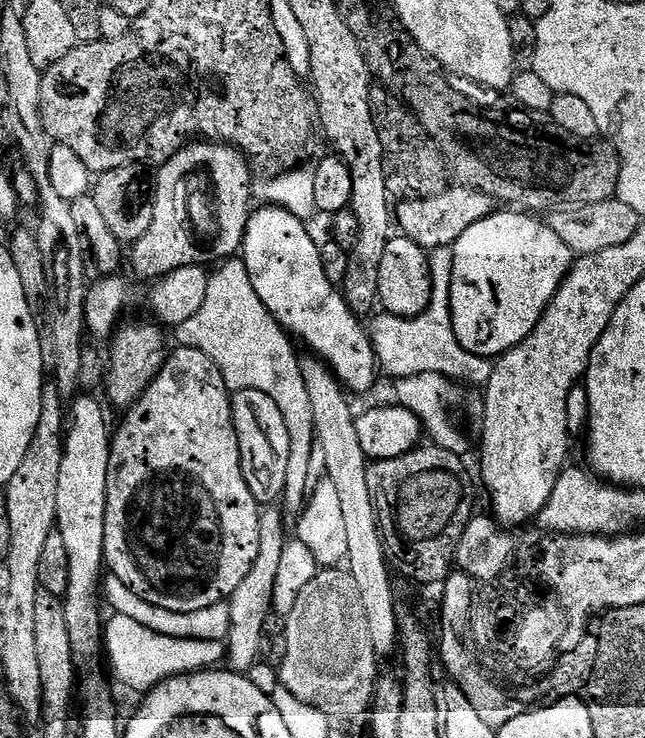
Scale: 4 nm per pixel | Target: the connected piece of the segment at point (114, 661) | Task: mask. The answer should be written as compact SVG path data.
M112 614L109 617L104 627L102 648L117 682L124 684L125 689L131 690L136 684L148 684L154 689L175 676L215 669L219 665L216 663L225 659L226 644L223 640L172 638L149 630L147 626L142 626L142 622L134 622L134 618L126 618L126 614Z

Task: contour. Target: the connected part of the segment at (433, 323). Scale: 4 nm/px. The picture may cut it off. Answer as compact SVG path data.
M451 247L437 248L429 255L432 271L432 297L430 306L417 316L390 316L380 314L371 321L370 335L372 348L376 351L379 371L391 378L403 378L414 374L442 374L453 382L465 380L468 384L487 385L492 373L491 359L475 356L458 342L454 334L452 307L450 306L450 286L454 270L454 254Z

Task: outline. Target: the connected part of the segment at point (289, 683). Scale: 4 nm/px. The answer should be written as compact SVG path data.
M328 566L323 570L317 571L316 576L310 582L306 582L306 586L298 594L298 598L294 602L294 610L290 610L286 614L288 625L286 626L286 658L278 666L280 672L280 680L283 691L288 692L294 698L298 698L303 704L314 706L320 712L327 714L329 718L336 716L340 720L348 720L351 716L360 716L369 711L372 706L372 699L376 696L376 681L378 679L378 671L376 672L376 663L378 657L374 650L374 642L370 642L370 626L366 626L366 609L362 606L362 593L358 590L358 582L354 582L352 573L340 566Z

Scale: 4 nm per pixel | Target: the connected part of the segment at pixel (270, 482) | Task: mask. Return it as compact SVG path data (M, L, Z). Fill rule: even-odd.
M242 390L232 396L232 417L238 434L240 469L249 484L250 493L261 506L275 505L286 490L286 465L294 459L290 454L290 430L282 410L262 390Z

